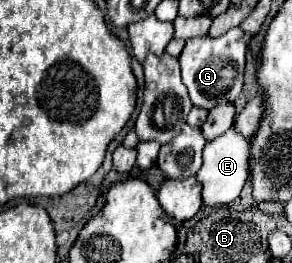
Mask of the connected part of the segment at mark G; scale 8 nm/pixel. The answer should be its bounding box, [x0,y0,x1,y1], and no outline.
[178,27,250,109]

